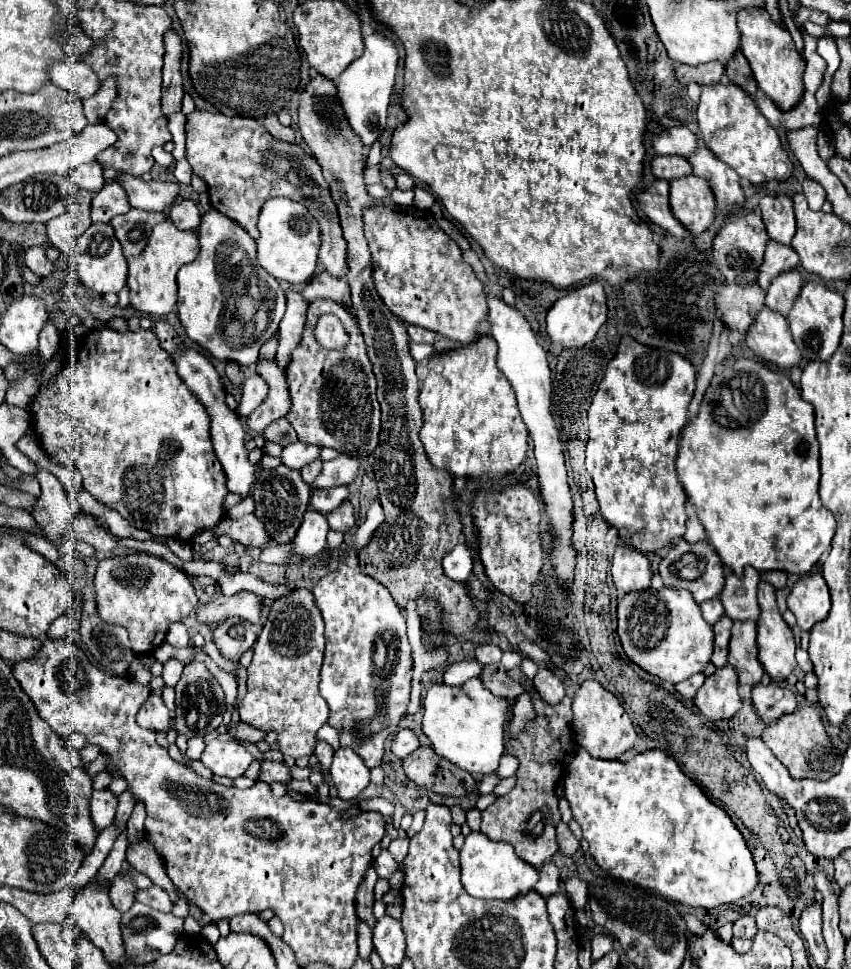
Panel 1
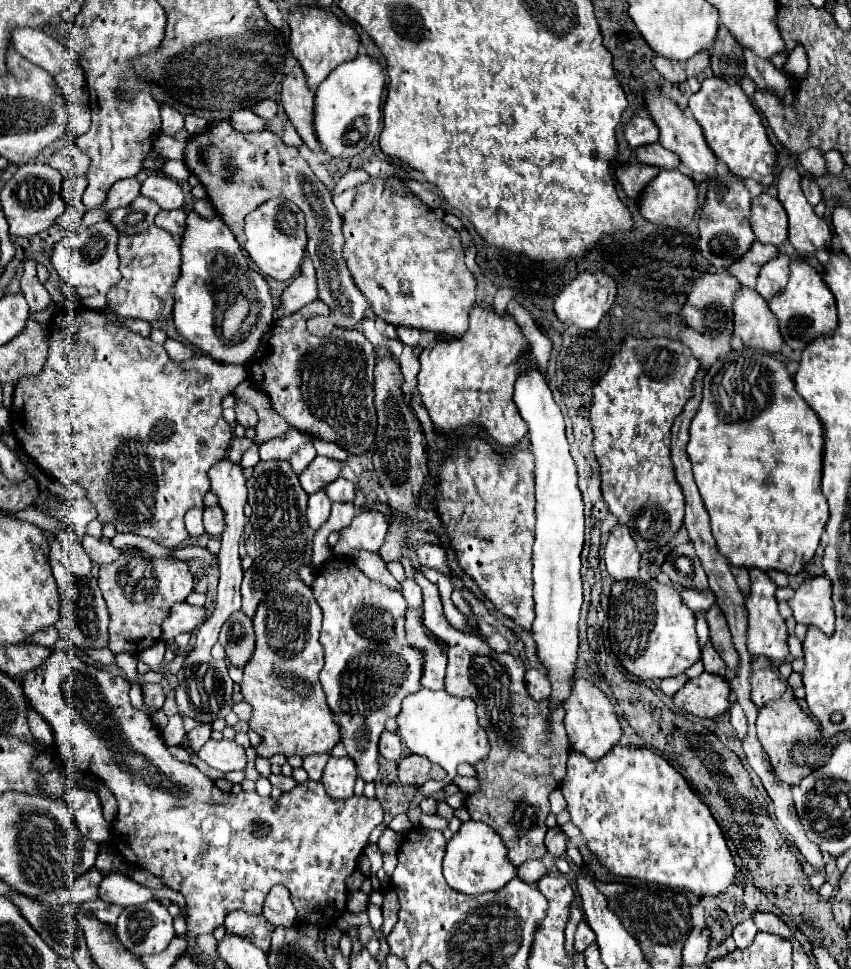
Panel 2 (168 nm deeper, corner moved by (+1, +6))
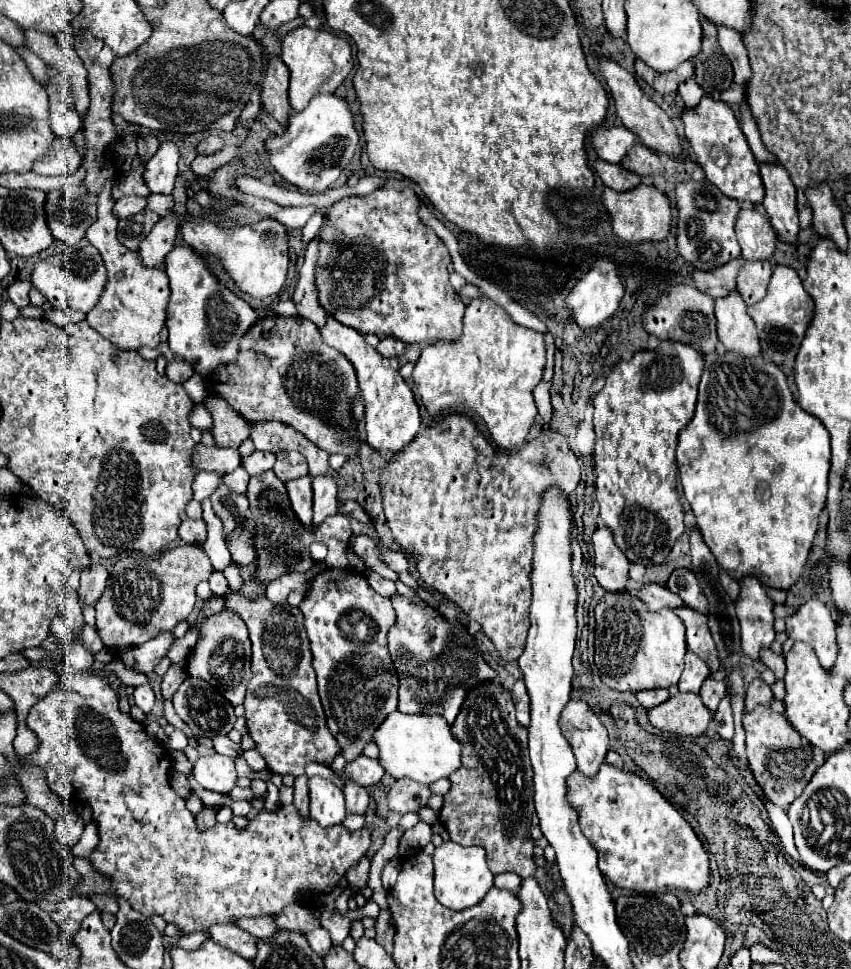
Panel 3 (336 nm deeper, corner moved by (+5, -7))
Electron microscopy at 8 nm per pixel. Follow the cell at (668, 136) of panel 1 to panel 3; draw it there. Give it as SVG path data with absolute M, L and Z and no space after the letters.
M611 127L611 129L595 129L591 133L591 145L599 159L609 163L619 163L621 157L637 143L639 139L625 127Z

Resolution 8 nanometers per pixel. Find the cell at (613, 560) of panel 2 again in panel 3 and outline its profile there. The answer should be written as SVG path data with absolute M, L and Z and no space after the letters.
M599 523L591 537L593 545L593 565L595 579L607 593L617 593L625 587L629 579L629 561L623 551L615 545L613 533Z

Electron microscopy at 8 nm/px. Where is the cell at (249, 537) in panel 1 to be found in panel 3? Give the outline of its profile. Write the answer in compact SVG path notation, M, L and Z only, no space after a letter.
M185 519L179 525L179 539L187 545L203 545L207 539L207 525L203 519Z

